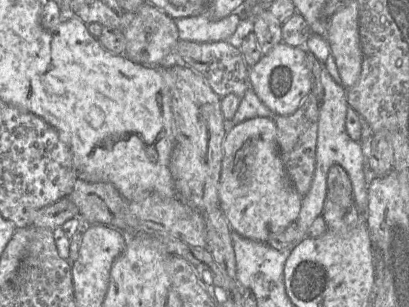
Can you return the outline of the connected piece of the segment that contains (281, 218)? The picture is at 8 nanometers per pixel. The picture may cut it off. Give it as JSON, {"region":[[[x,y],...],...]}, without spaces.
{"region":[[[255,117],[235,125],[222,143],[223,159],[218,189],[220,208],[232,231],[263,243],[266,243],[272,234],[296,222],[302,206],[302,196],[288,177],[281,160],[276,132],[274,119]]]}

